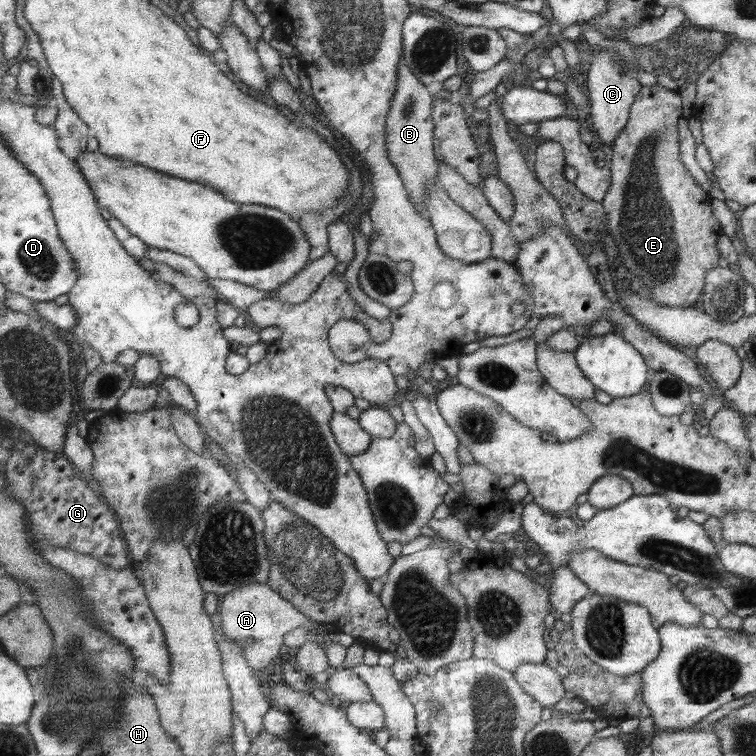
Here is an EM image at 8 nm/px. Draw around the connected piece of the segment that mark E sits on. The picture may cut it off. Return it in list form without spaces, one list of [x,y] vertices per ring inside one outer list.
[[[657,84],[641,86],[626,126],[617,133],[617,138],[611,144],[613,154],[606,165],[610,169],[611,180],[601,200],[607,216],[609,234],[612,234],[618,246],[621,266],[641,282],[644,296],[669,308],[697,306],[704,286],[705,271],[717,265],[720,257],[716,240],[721,235],[721,227],[712,216],[711,198],[700,189],[694,178],[687,174],[686,167],[679,162],[679,119],[681,100],[675,91],[666,90]]]

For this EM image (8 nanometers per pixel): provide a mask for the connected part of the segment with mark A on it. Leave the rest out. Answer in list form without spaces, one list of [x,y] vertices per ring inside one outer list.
[[[247,584],[243,588],[227,592],[221,598],[221,608],[216,612],[220,614],[219,624],[223,636],[241,647],[248,665],[257,678],[261,674],[267,674],[261,670],[265,670],[269,662],[279,654],[279,650],[283,650],[283,636],[300,627],[311,627],[311,622],[300,610],[293,608],[293,605],[266,584]]]

